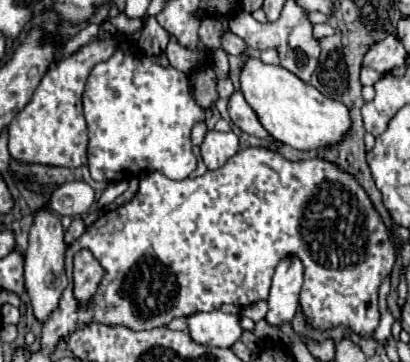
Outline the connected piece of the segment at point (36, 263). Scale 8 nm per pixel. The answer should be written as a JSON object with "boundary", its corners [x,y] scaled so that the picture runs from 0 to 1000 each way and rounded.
{"boundary":[[[98,575],[93,591],[83,597],[83,619],[73,630],[73,669],[59,713],[59,773],[63,773],[63,801],[73,812],[73,834],[83,851],[83,873],[93,884],[112,884],[122,862],[141,845],[141,823],[151,801],[166,790],[161,757],[156,757],[156,630],[146,608],[117,586],[112,575]]]}

